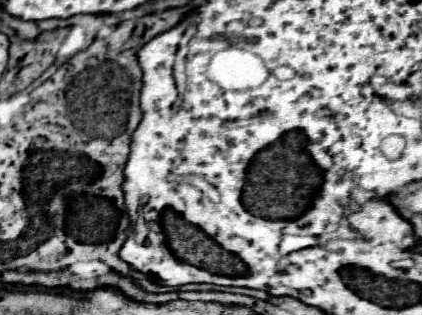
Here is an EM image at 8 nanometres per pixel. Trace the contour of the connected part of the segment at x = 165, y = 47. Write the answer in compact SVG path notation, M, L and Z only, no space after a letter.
M187 19L177 23L173 29L159 33L149 43L137 51L137 61L143 71L141 97L157 99L159 95L175 95L173 81L173 59L183 31L187 29Z

